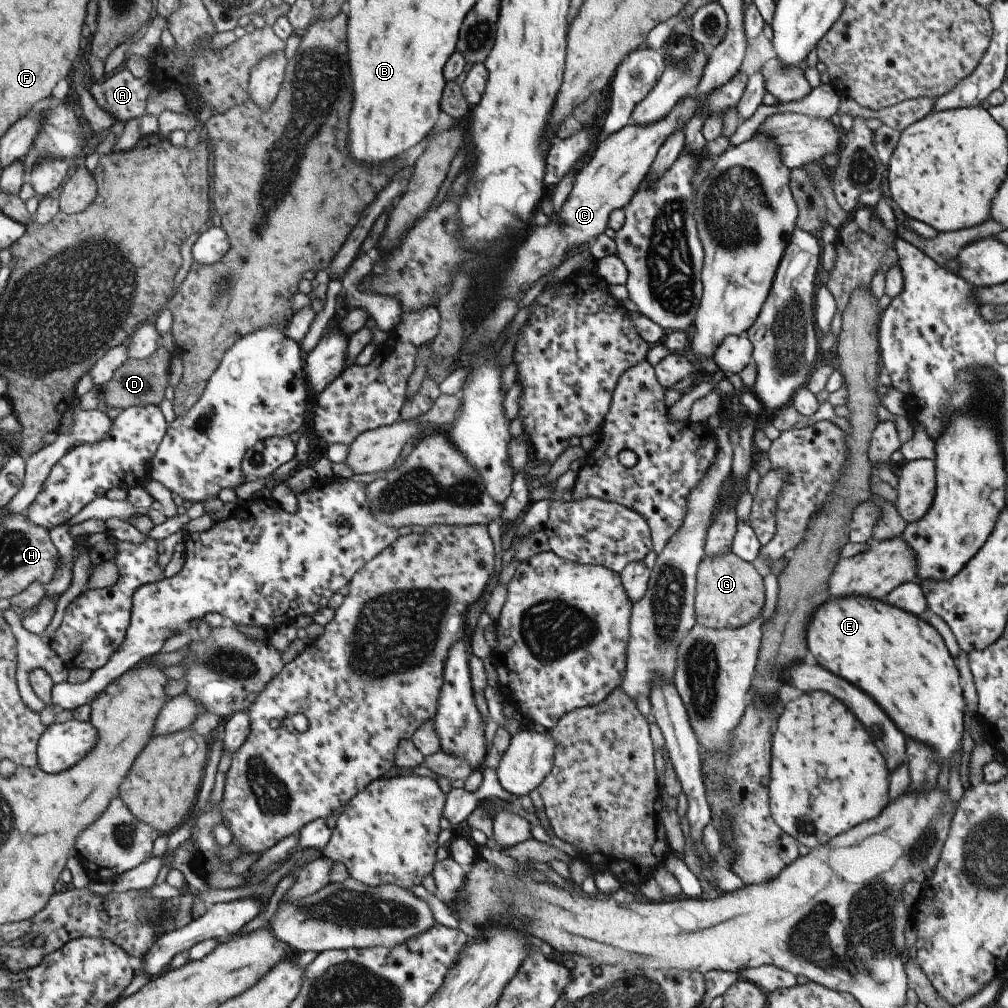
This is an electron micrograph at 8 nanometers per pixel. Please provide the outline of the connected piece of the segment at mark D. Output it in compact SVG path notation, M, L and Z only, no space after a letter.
M158 346L157 350L147 358L135 361L125 361L113 376L103 385L101 400L107 408L129 408L133 406L157 406L163 397L163 390L168 386L169 362L172 355L165 348Z

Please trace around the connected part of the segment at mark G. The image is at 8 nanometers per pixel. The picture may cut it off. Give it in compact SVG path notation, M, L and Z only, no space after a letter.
M732 552L703 557L696 568L694 618L703 628L736 629L761 614L764 593L763 575L756 564L743 562Z

